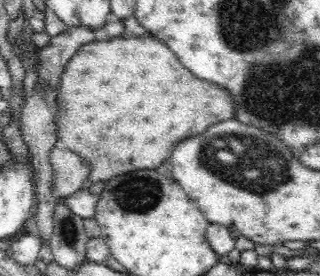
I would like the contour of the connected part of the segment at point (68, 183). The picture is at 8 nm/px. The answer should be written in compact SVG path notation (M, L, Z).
M57 145L50 153L50 162L53 166L52 195L56 199L70 197L89 180L91 168L76 152Z

